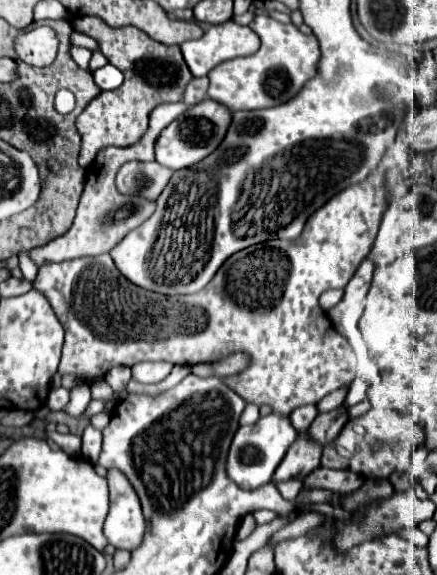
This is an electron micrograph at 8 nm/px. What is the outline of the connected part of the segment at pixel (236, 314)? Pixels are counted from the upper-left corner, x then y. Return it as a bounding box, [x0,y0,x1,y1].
[33,155,391,415]

